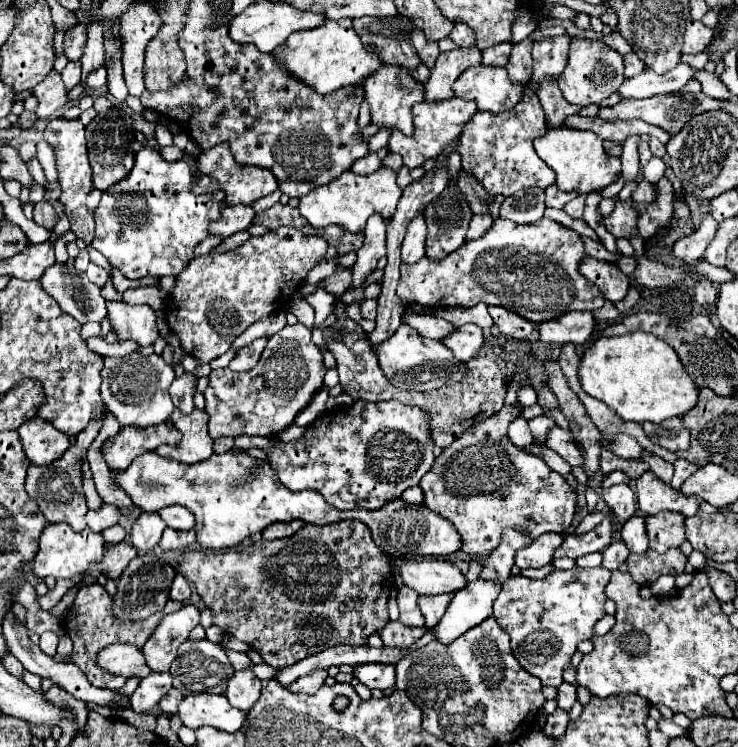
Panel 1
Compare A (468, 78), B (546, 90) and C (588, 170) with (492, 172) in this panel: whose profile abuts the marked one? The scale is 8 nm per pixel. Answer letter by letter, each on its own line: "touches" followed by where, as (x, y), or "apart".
A: touches (506, 109)
B: touches (542, 109)
C: touches (541, 158)

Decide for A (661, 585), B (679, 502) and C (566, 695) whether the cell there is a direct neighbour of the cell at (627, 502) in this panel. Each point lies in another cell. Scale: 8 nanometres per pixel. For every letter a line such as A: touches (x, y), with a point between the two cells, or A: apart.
A: apart
B: touches (634, 497)
C: apart

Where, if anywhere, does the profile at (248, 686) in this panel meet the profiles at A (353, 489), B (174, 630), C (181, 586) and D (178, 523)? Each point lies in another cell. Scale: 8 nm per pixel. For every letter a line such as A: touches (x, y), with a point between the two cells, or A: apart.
A: apart
B: apart
C: apart
D: apart

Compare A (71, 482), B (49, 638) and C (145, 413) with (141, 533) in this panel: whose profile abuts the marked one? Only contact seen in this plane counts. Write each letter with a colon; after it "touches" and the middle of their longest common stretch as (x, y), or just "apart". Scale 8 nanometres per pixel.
A: apart
B: apart
C: apart

